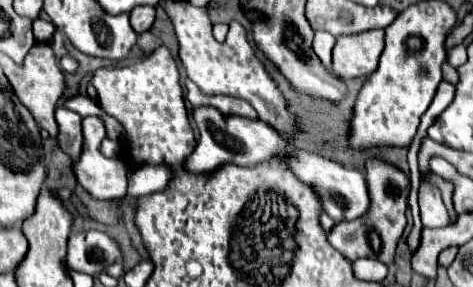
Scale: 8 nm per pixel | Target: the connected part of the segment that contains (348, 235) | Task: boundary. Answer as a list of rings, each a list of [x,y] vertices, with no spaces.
[[[369,158],[365,164],[365,178],[371,196],[371,210],[365,218],[357,218],[351,222],[339,222],[329,232],[329,244],[341,252],[351,262],[357,258],[377,258],[385,264],[395,260],[397,242],[405,230],[405,210],[407,210],[407,194],[409,194],[409,178],[395,166],[385,164],[377,158]]]

